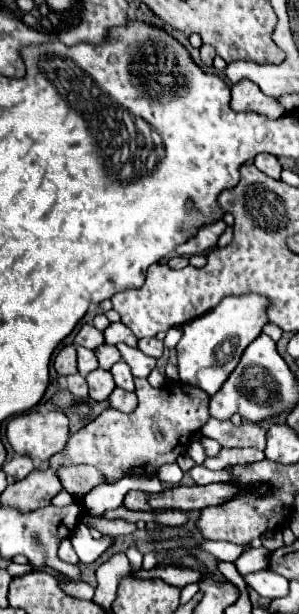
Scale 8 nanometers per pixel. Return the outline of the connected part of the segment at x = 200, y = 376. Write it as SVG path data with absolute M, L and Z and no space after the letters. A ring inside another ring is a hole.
M245 294L237 298L233 296L225 298L225 302L215 306L209 314L187 322L183 326L183 338L177 344L179 380L213 396L237 366L243 350L261 334L261 328L269 322L265 308L267 302L259 294Z

